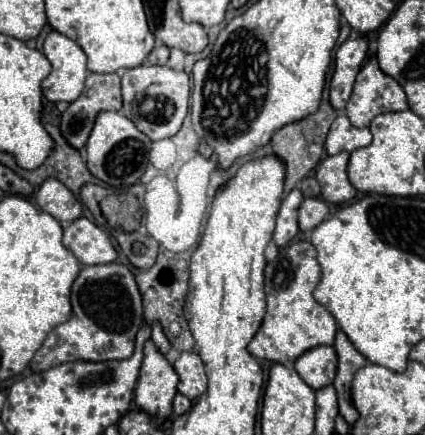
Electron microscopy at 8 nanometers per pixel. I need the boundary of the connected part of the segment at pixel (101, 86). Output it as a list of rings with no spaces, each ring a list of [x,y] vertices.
[[[89,74],[83,94],[61,116],[61,132],[67,142],[81,150],[101,110],[121,110],[119,74]]]

